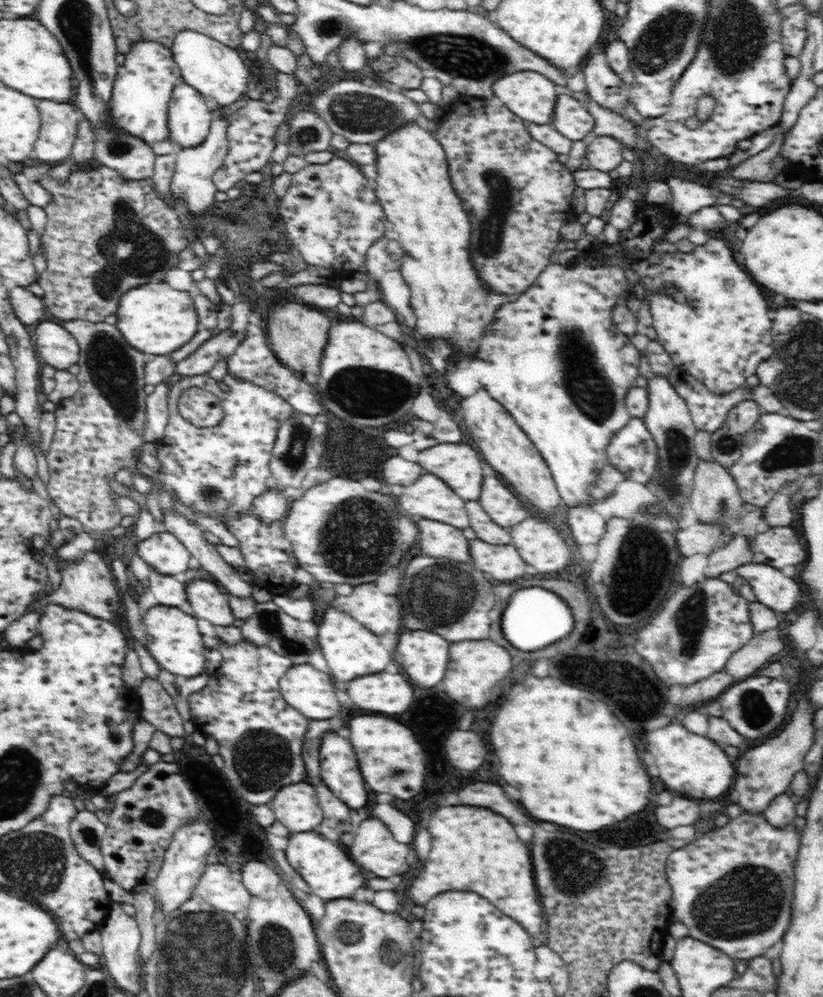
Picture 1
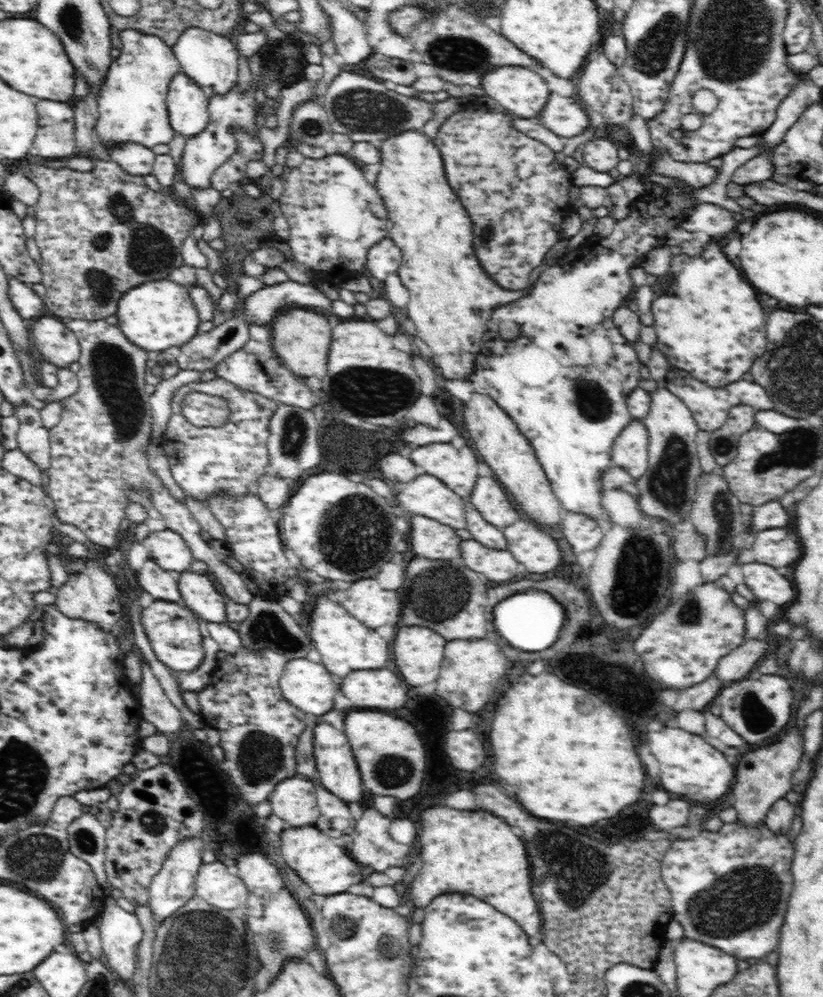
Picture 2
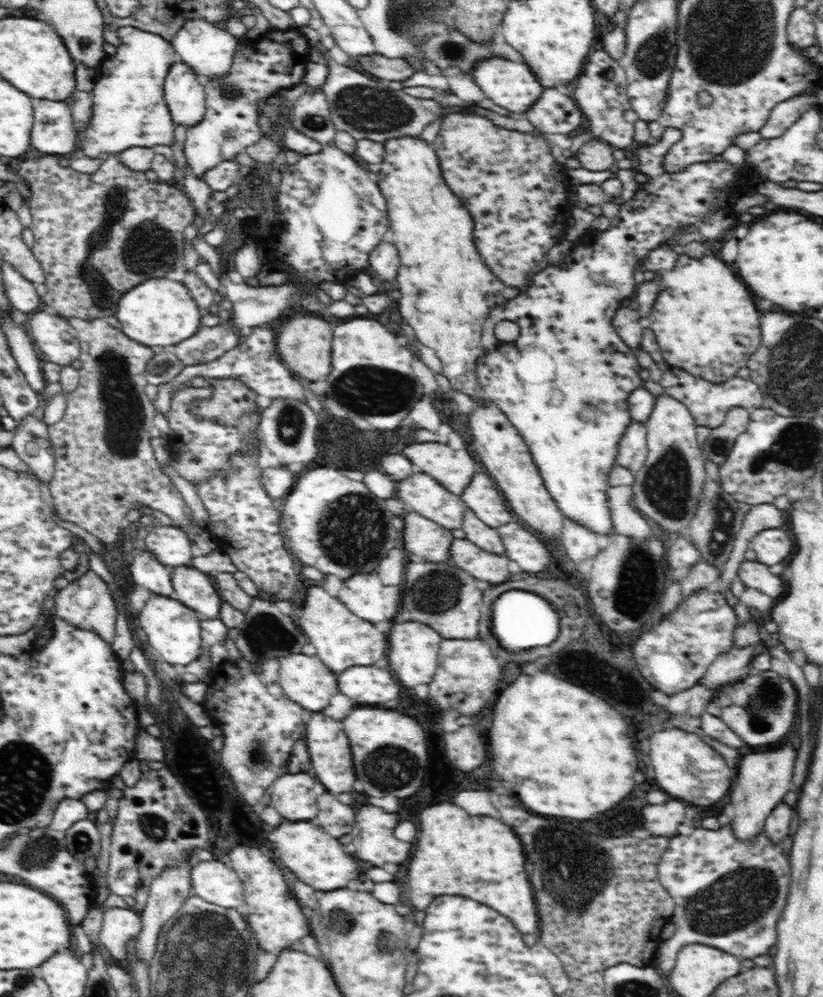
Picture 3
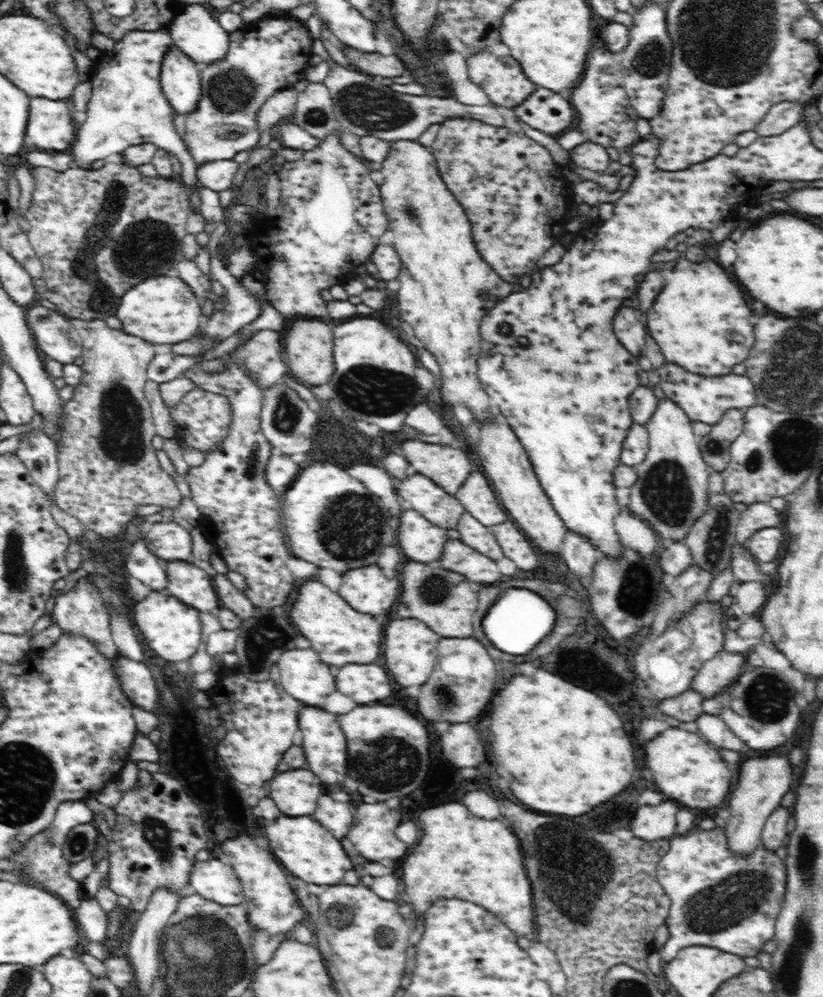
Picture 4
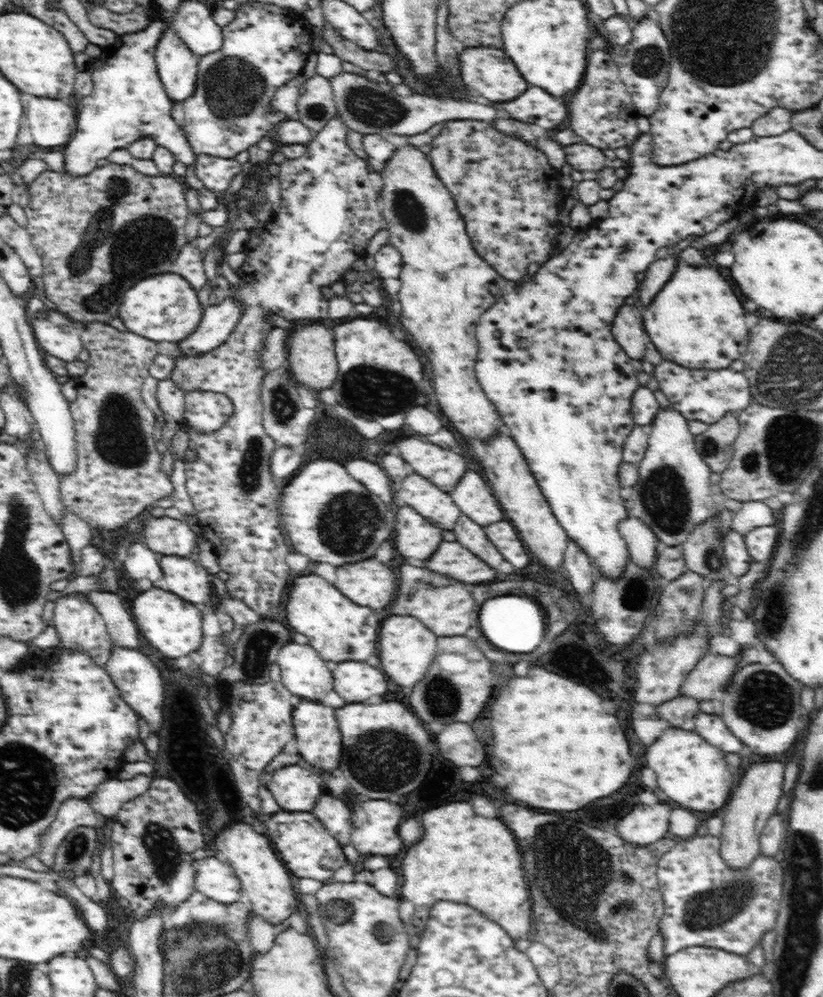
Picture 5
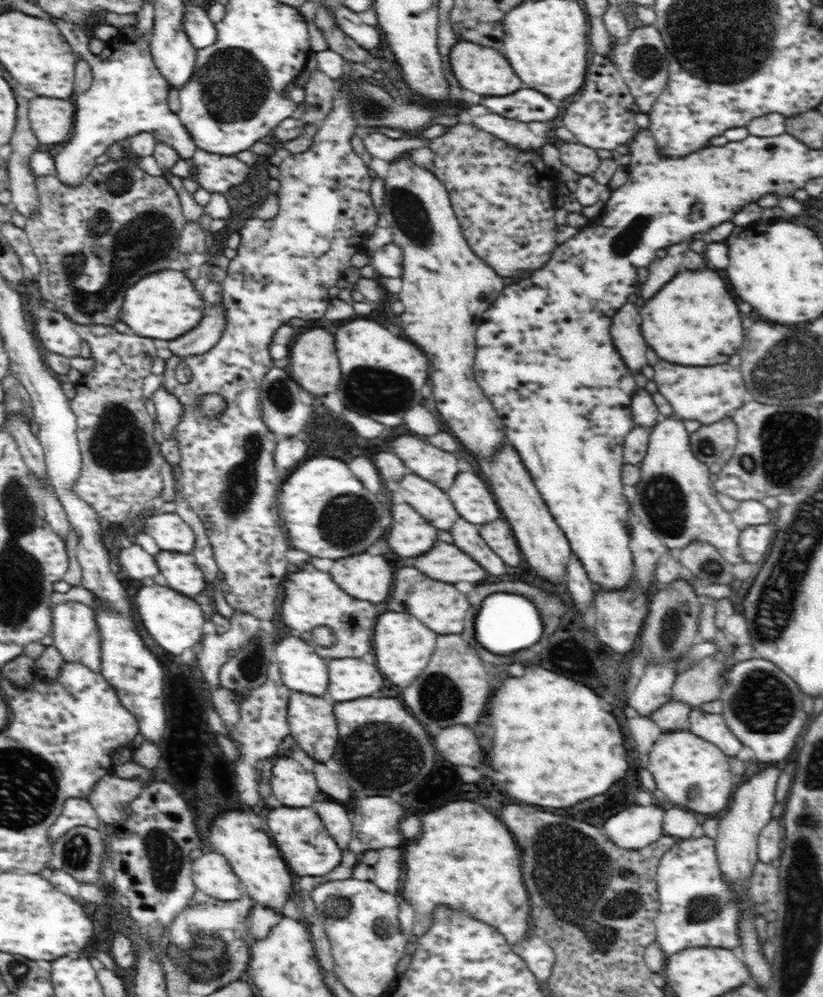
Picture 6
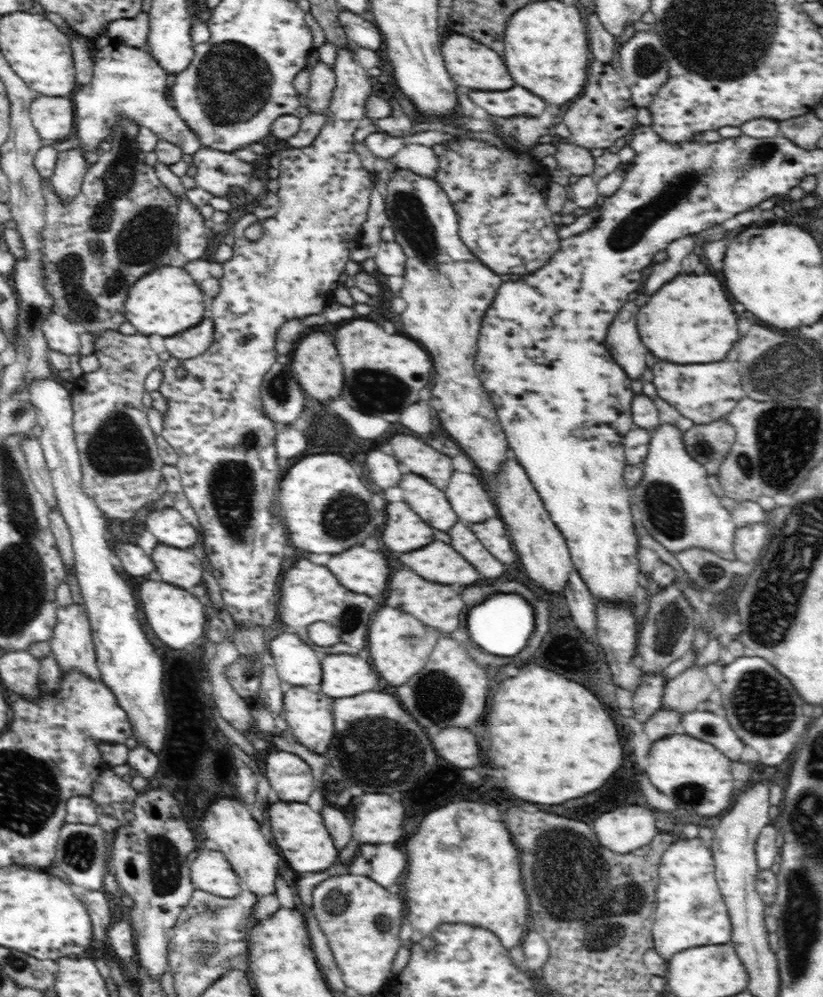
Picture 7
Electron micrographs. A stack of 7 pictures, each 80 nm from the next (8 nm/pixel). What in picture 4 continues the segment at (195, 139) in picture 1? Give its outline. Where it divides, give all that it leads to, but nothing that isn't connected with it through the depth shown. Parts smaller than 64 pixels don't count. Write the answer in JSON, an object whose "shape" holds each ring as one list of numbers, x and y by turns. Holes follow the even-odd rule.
{"shape":[[175,45,169,47,161,66,160,80,166,99,175,114,189,114,201,100,200,74,188,55]]}

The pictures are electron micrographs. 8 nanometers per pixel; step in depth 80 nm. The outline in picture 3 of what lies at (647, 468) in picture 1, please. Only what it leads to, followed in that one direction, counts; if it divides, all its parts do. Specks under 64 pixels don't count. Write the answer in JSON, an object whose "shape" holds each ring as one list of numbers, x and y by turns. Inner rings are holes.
{"shape":[[633,421,625,430,617,446,615,464,635,472,642,468,648,449,646,427,643,423]]}

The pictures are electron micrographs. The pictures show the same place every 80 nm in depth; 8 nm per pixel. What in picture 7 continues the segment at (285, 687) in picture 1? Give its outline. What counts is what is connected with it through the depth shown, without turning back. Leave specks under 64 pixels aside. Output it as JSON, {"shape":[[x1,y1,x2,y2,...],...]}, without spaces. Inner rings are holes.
{"shape":[[285,630,275,636,269,642,268,653,282,680,313,689,322,681,322,657,295,632]]}

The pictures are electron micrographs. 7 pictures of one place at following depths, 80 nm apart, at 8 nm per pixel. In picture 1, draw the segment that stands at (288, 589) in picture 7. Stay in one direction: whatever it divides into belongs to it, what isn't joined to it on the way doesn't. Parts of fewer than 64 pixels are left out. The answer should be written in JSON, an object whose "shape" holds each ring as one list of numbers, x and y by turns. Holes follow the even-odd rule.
{"shape":[[331,605,326,607,322,619,318,622,318,632,315,640,317,640,318,646,322,650,326,663,328,663,329,672,342,682,382,672,394,661,393,653,384,648,377,634,362,626,348,613]]}

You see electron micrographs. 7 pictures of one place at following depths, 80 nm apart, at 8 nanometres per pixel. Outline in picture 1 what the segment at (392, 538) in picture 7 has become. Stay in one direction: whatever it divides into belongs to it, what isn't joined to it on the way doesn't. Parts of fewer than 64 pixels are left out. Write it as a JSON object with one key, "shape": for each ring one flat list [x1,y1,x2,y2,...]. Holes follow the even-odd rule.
{"shape":[[421,520,415,523,418,528,418,545,416,552,434,556,434,558,450,558,458,562,471,562,470,542,464,538,462,530,447,523]]}

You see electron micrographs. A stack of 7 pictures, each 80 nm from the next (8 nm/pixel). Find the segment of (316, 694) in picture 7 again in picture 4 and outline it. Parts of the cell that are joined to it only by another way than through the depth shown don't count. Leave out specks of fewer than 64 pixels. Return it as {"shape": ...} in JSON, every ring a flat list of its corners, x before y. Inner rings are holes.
{"shape":[[302,705,298,718,298,744,304,751,307,767,325,786,344,782,347,775,347,742,336,715,317,706]]}

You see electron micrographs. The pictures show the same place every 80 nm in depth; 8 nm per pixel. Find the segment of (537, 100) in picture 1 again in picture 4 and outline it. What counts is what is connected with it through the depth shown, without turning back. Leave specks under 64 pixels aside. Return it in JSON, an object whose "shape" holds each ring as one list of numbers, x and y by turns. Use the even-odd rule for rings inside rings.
{"shape":[[482,51,472,57,465,58,470,81,479,86,483,98,494,106,514,108,524,103,535,91,537,86,524,75,523,68,512,56,495,56,489,51]]}

